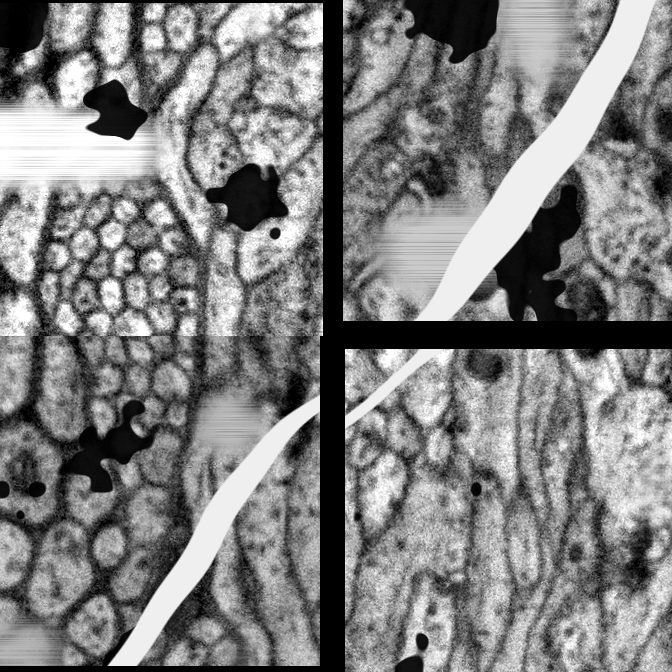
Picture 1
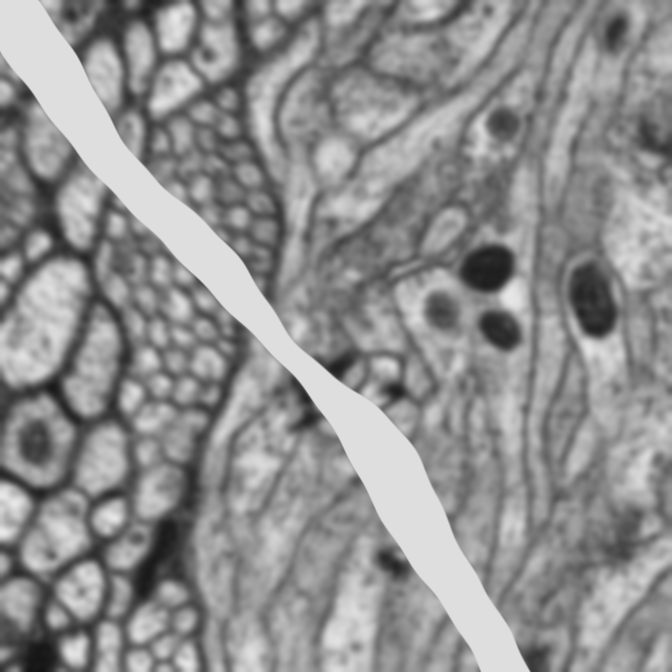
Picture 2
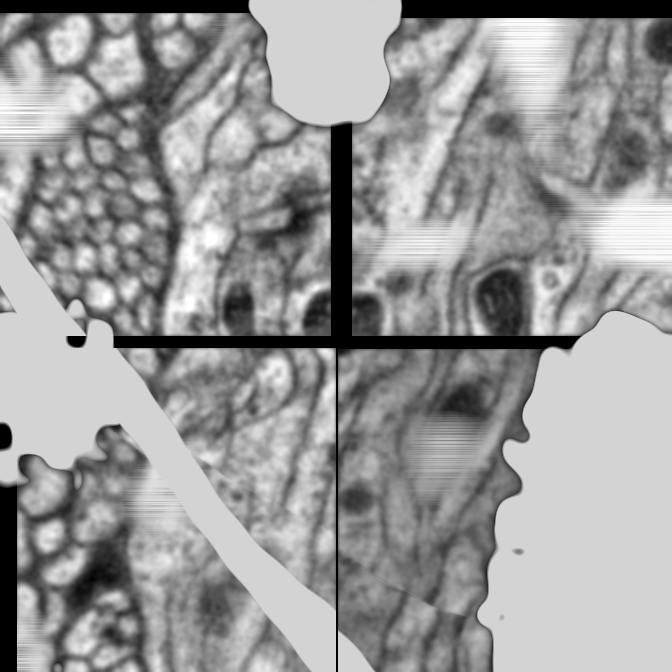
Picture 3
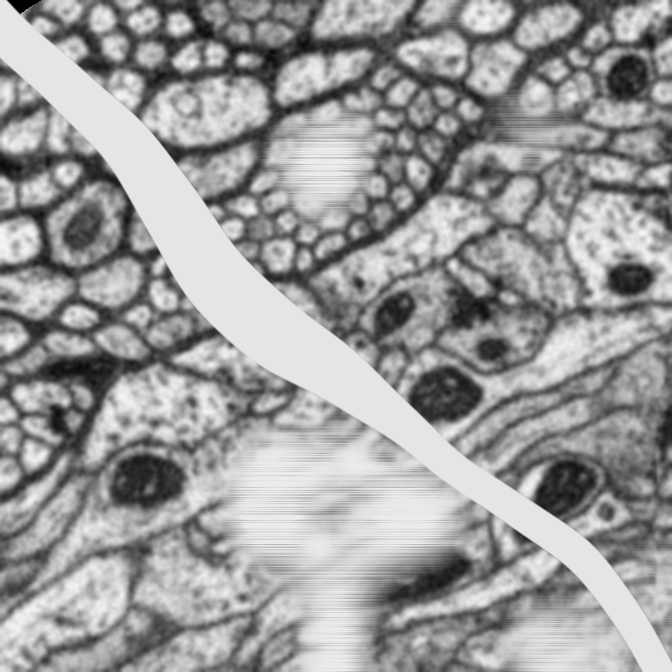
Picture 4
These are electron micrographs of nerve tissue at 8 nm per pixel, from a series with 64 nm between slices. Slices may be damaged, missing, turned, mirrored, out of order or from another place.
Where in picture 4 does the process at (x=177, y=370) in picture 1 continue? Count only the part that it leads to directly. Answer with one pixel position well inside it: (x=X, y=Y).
(x=277, y=256)

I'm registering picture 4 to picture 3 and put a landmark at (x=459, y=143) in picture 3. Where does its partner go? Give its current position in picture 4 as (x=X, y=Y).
(x=640, y=351)

